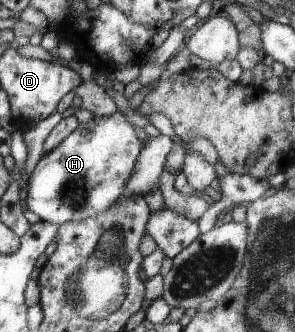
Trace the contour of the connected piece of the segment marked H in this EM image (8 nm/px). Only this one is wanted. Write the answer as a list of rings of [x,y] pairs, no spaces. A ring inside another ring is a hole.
[[[122,112],[110,117],[94,116],[89,123],[81,123],[68,137],[46,155],[40,158],[27,182],[26,207],[34,211],[42,221],[63,224],[94,217],[98,212],[110,208],[123,195],[131,180],[132,172],[142,151],[142,141],[136,136],[134,126]]]

